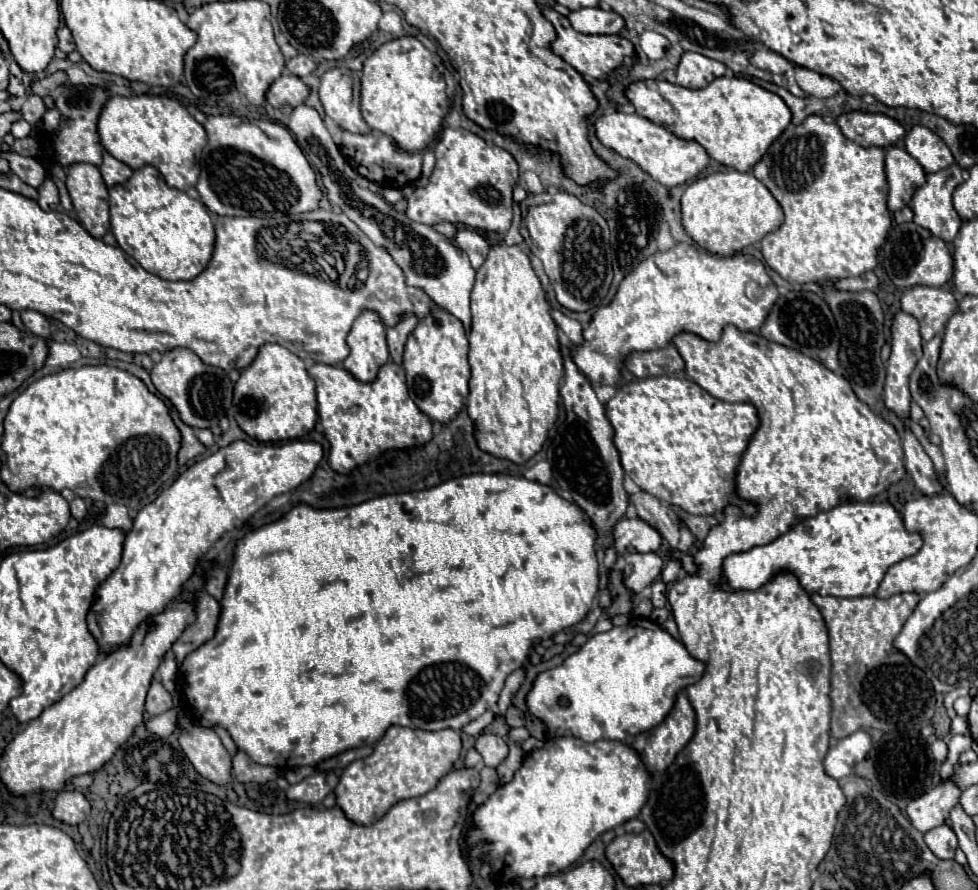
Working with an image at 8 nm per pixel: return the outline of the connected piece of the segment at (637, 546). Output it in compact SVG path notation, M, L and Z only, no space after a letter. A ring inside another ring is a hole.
M622 518L614 526L614 546L620 554L626 552L656 552L662 546L662 534L642 518Z

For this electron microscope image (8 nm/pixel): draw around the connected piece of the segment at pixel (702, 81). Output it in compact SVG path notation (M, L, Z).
M684 52L680 58L680 64L676 68L676 82L684 88L704 88L708 86L716 74L716 60L706 58L698 52Z

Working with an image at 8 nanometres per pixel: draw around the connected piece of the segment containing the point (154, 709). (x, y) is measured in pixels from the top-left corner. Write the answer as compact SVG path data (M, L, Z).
M154 680L146 698L146 712L150 716L158 716L166 712L170 706L172 706L172 696L164 690L164 686L158 680Z

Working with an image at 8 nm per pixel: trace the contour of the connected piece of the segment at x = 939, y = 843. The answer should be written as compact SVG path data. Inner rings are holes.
M942 824L930 832L924 834L924 840L928 844L928 848L942 860L952 860L954 858L954 852L958 848L958 840L954 836L954 832Z

